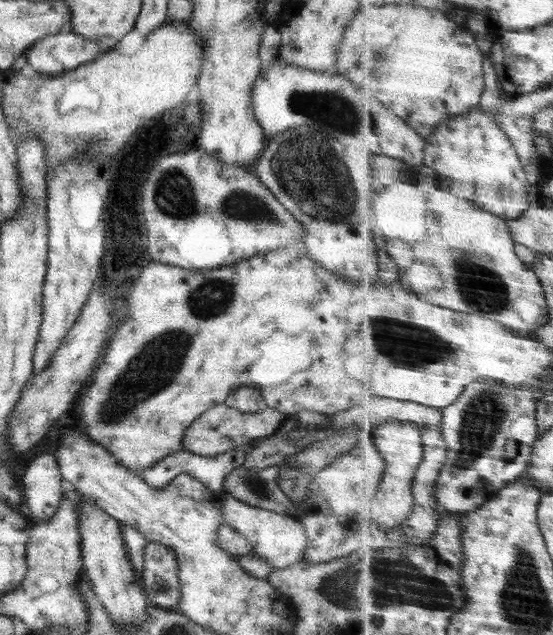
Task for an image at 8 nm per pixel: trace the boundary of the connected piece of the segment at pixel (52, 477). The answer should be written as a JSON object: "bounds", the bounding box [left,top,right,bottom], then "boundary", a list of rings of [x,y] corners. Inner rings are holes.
{"bounds":[21,454,63,520],"boundary":[[[37,454],[25,468],[21,476],[24,510],[28,516],[47,520],[55,516],[63,500],[61,481],[63,480],[54,455]]]}

